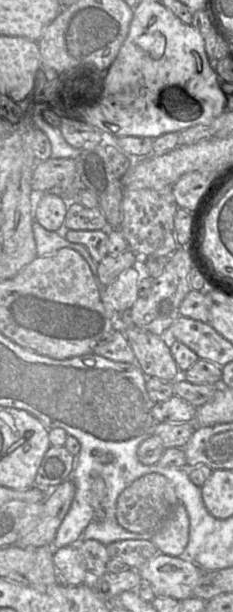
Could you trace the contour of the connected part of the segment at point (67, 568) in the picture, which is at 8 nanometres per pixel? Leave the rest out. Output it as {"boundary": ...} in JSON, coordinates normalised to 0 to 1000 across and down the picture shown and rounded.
{"boundary":[[[288,891],[236,897],[227,922],[249,951],[283,956],[343,956],[378,951],[361,917],[330,891]]]}

